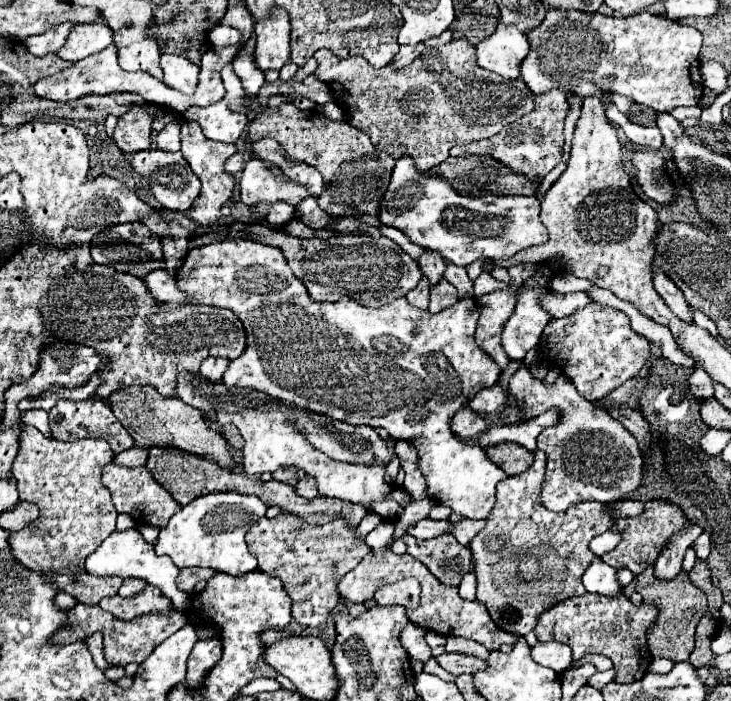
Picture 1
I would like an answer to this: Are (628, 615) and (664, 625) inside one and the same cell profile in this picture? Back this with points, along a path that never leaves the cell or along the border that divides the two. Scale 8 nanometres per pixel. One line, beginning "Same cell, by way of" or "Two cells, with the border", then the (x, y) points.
Two cells, with the border (643, 603), (649, 603), (650, 605), (656, 606), (658, 610), (657, 619), (649, 626), (646, 635), (647, 646), (649, 652), (651, 653), (651, 659)

